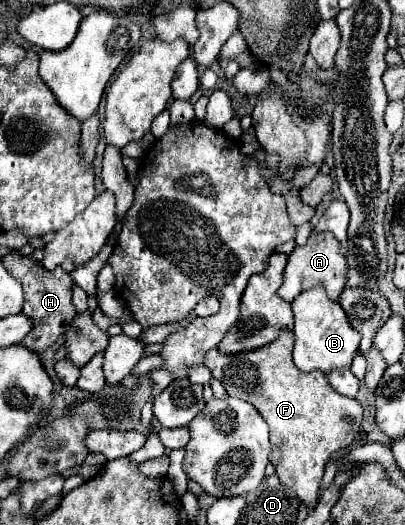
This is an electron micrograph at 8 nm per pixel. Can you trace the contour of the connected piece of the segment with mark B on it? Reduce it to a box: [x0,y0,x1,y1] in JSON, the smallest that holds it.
[292,287,360,373]

